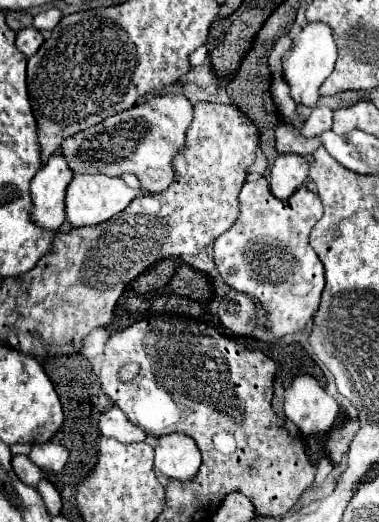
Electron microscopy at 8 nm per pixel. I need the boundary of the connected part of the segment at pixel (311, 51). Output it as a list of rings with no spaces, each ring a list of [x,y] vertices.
[[[324,23],[306,25],[300,31],[300,35],[294,39],[292,47],[282,57],[282,73],[284,73],[284,81],[288,81],[288,87],[290,87],[290,93],[296,101],[296,105],[316,107],[316,103],[320,99],[318,89],[334,69],[334,63],[336,63],[336,57],[338,57],[336,51],[338,49],[336,49],[336,43],[334,43],[332,29]]]

